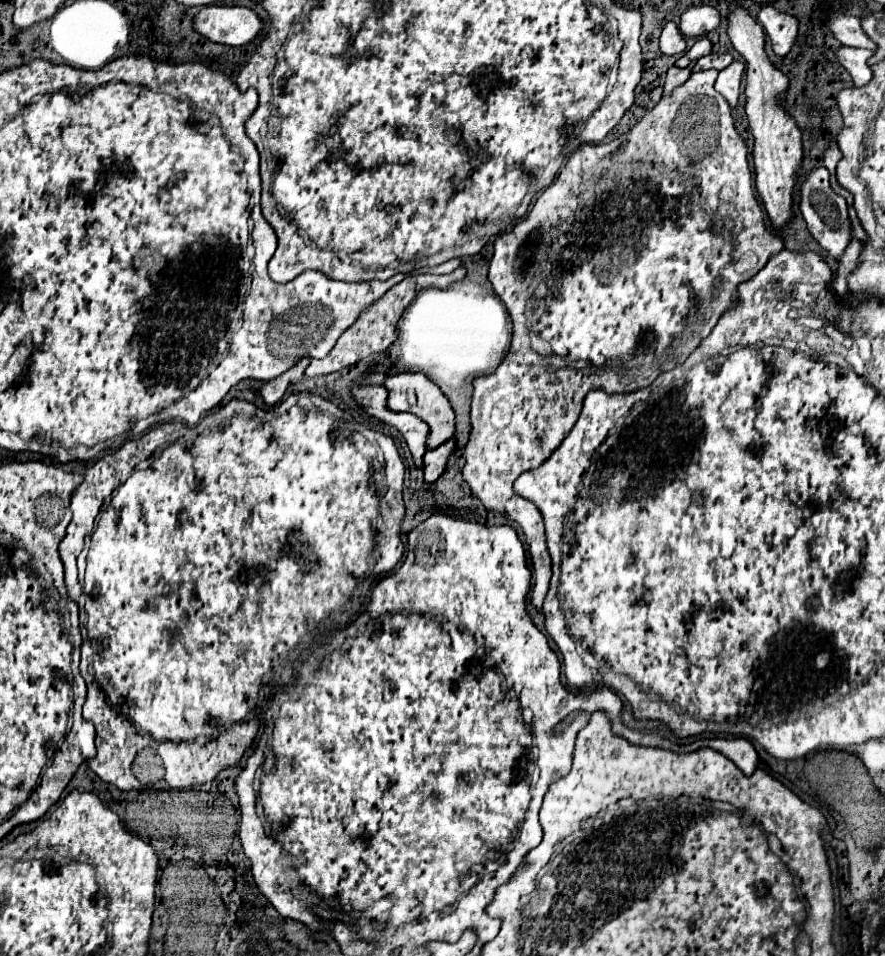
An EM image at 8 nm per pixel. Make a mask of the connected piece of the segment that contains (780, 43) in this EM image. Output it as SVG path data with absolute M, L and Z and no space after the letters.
M764 5L762 11L758 13L758 21L764 27L766 35L770 37L774 53L784 57L790 51L790 47L794 45L796 35L798 35L796 17L792 17L788 13L780 13L772 5Z

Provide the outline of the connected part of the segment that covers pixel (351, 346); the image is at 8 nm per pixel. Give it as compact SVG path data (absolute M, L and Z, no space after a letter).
M458 267L456 271L452 271L450 275L408 275L402 283L394 285L380 301L376 301L374 305L370 305L360 317L358 321L346 329L338 343L334 345L334 349L324 357L324 359L312 359L308 369L306 369L306 375L308 377L316 377L316 375L328 375L332 371L340 371L348 365L354 365L356 361L368 357L368 355L374 355L374 353L380 353L380 351L386 351L394 339L396 339L396 323L402 315L402 311L410 305L410 301L426 287L450 287L452 283L456 281L462 281L466 277L466 269L464 267Z

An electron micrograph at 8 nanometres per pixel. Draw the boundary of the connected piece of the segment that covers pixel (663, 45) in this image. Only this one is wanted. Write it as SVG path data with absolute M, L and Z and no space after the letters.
M668 21L660 35L660 51L666 55L682 55L686 51L686 41L674 21Z

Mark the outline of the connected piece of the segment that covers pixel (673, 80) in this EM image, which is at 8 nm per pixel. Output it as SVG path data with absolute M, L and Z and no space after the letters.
M670 67L670 69L668 69L668 75L666 75L666 83L664 83L664 95L670 95L676 87L684 85L684 83L688 81L690 73L692 73L692 71L690 71L690 67L686 67L686 69Z

